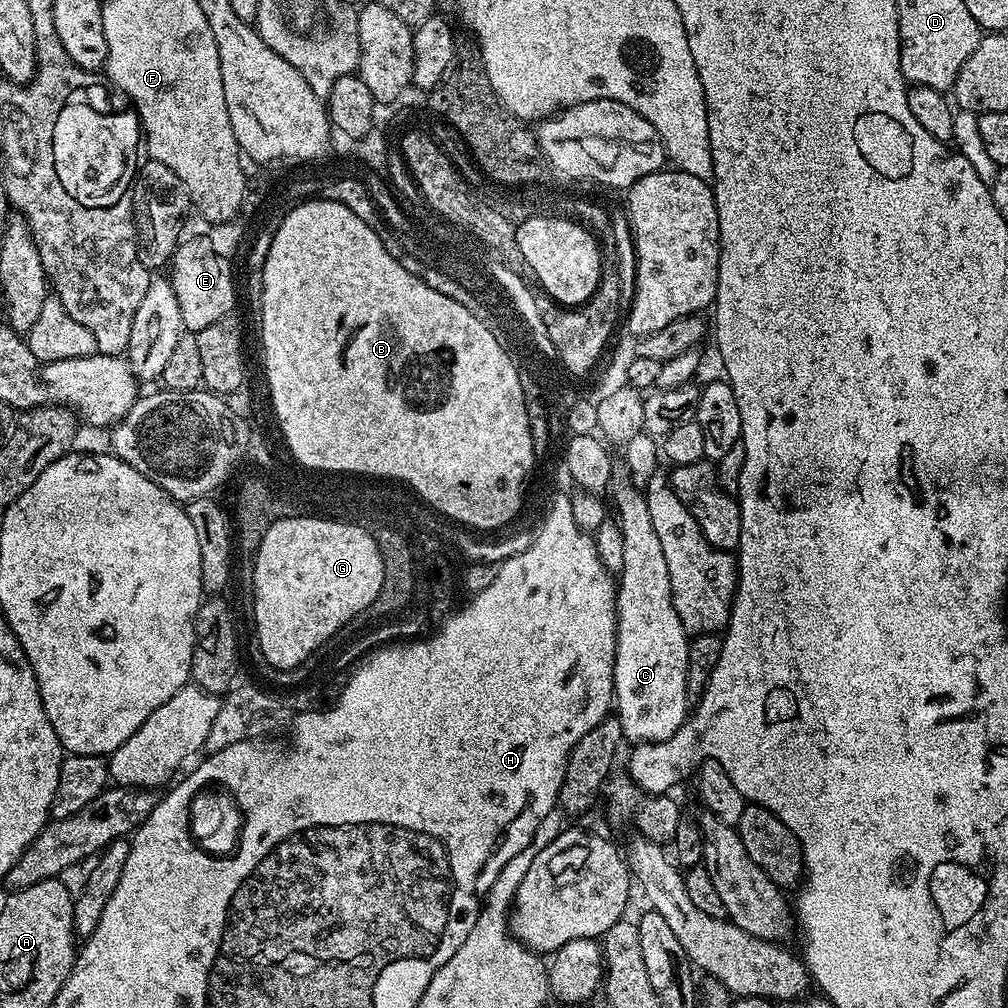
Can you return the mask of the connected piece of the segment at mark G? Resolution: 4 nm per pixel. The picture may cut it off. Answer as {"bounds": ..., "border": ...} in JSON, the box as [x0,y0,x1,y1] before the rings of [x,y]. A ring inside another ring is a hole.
{"bounds":[252,515,382,669],"border":[[[321,515],[282,517],[266,530],[256,552],[252,570],[252,616],[256,619],[254,640],[261,644],[261,652],[270,666],[280,669],[296,667],[296,660],[304,652],[312,652],[336,624],[344,624],[352,612],[366,610],[368,600],[380,588],[382,554],[367,528],[346,520],[329,519]]]}

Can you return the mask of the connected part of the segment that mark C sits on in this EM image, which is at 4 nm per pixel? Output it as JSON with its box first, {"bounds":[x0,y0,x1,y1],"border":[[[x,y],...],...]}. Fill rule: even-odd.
{"bounds":[610,471,690,744],"border":[[[615,471],[610,483],[610,493],[616,506],[616,519],[622,532],[623,543],[623,566],[618,573],[616,585],[616,661],[614,662],[614,674],[612,675],[612,690],[614,693],[614,712],[620,718],[620,725],[624,731],[624,740],[636,744],[649,744],[650,742],[662,742],[671,736],[684,725],[690,715],[690,701],[688,699],[688,641],[689,633],[685,632],[682,626],[682,618],[678,618],[678,610],[674,610],[674,598],[670,590],[670,570],[666,565],[666,558],[663,557],[662,546],[658,534],[655,533],[654,522],[651,521],[649,507],[644,498],[643,491],[636,487],[627,473]]]}

